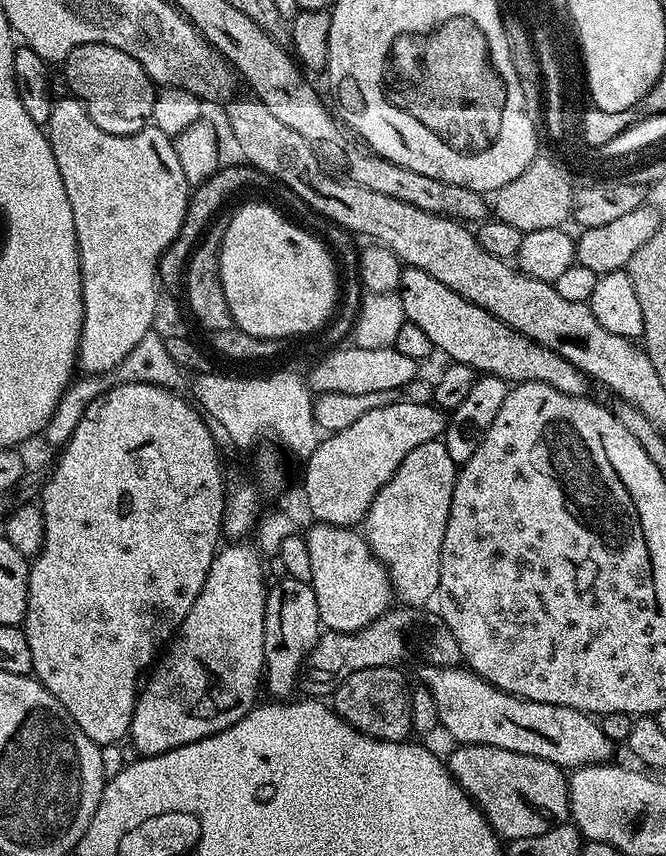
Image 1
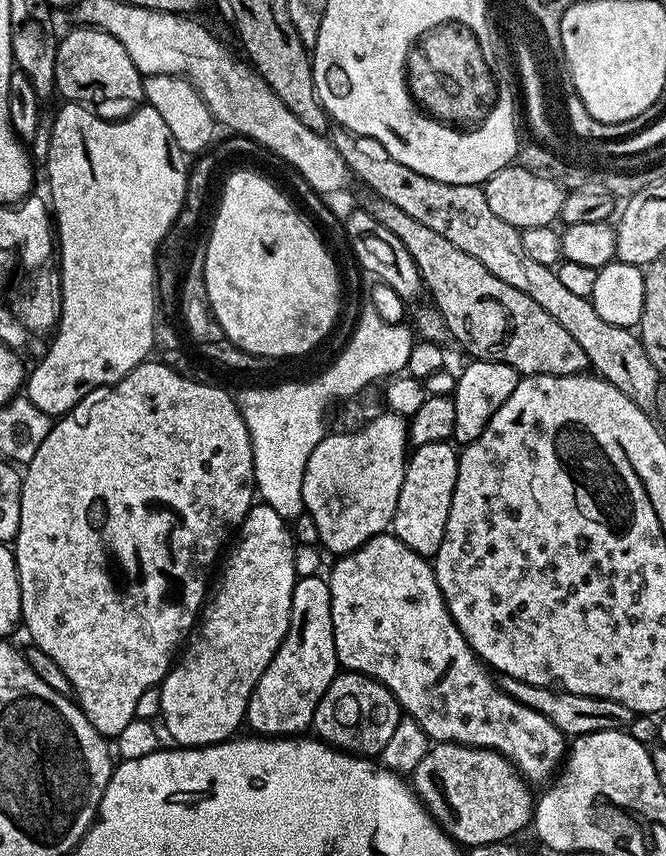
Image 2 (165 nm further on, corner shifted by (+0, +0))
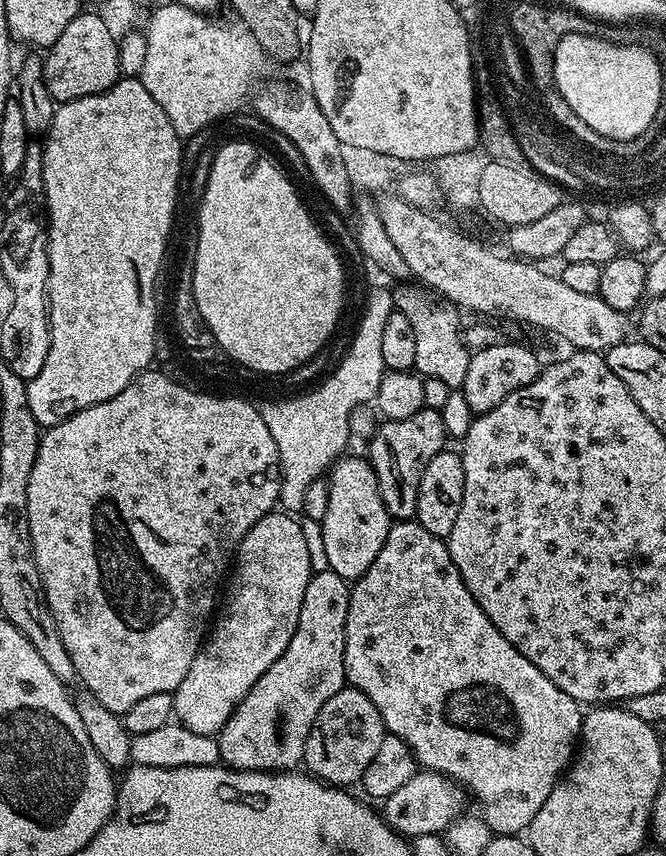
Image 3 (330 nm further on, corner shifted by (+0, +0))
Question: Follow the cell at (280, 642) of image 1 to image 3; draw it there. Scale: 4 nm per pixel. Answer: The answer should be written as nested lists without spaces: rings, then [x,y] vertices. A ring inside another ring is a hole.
[[[312,573],[290,646],[254,682],[218,734],[220,759],[227,767],[240,772],[287,772],[303,761],[306,738],[322,706],[346,684],[344,631],[349,591],[349,581],[338,574]]]

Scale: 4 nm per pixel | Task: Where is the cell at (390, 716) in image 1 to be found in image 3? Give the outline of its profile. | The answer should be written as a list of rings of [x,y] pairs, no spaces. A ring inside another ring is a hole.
[[[341,688],[318,714],[304,747],[303,767],[317,780],[329,786],[352,786],[362,778],[366,766],[378,754],[386,729],[374,702],[357,688]],[[308,767],[308,768],[307,768]]]

